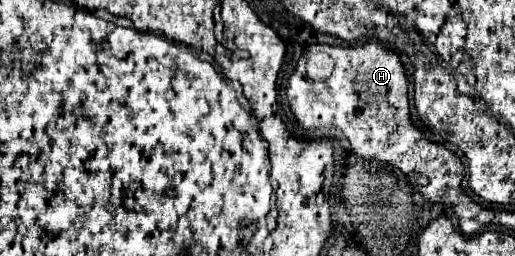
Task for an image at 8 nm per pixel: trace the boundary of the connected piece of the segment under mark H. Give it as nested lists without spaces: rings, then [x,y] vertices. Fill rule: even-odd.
[[[365,43],[361,47],[347,47],[347,49],[331,47],[331,45],[313,45],[309,49],[309,53],[317,53],[317,51],[325,51],[335,61],[335,69],[329,79],[313,81],[305,73],[307,55],[299,61],[295,73],[289,79],[289,87],[287,87],[287,101],[291,105],[291,111],[299,119],[299,123],[307,129],[331,127],[331,125],[341,129],[345,133],[345,137],[349,139],[355,155],[365,157],[365,159],[377,159],[377,161],[399,167],[413,181],[411,185],[421,195],[425,195],[433,203],[443,203],[455,211],[463,233],[467,233],[467,235],[477,233],[481,229],[481,223],[471,223],[471,205],[467,205],[467,201],[465,201],[467,195],[461,187],[463,173],[465,173],[461,159],[453,151],[449,151],[445,145],[437,145],[437,143],[429,141],[411,121],[411,109],[409,109],[409,97],[407,97],[409,83],[407,83],[407,73],[405,73],[405,67],[403,67],[399,55],[395,51],[389,51],[381,43]]]

